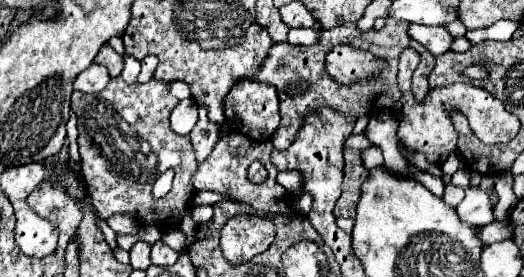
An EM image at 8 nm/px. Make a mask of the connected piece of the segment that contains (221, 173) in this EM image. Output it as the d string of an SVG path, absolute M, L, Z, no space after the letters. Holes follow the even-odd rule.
M234 133L228 137L222 137L218 141L218 145L214 147L214 151L208 155L208 159L204 163L198 165L196 169L196 177L192 177L192 187L196 191L216 191L216 193L230 193L234 197L234 201L238 203L250 203L255 210L269 215L284 215L284 217L292 216L295 213L293 207L293 199L291 194L280 187L276 183L276 167L270 163L270 151L272 151L272 143L264 141L258 143L256 147L252 147L252 141L248 137L244 137L242 133ZM256 159L266 159L266 171L268 177L264 183L252 183L248 179L248 165Z

